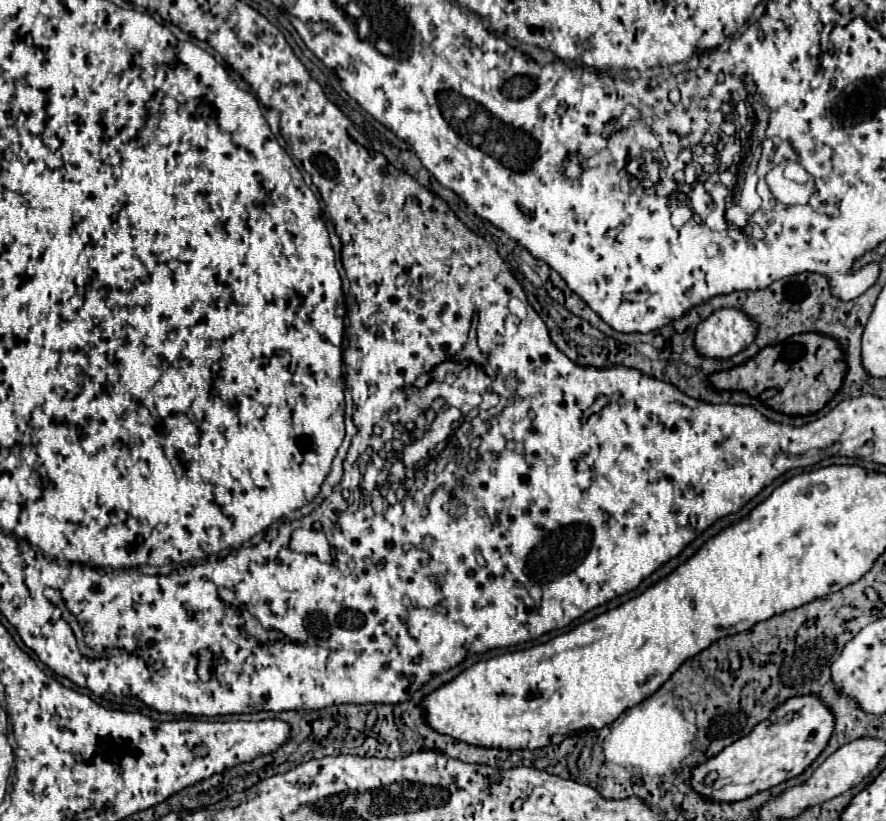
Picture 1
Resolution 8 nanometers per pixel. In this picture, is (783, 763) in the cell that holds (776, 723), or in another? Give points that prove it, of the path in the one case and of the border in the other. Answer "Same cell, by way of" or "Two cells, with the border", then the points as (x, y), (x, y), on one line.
Same cell, by way of (790, 745)

